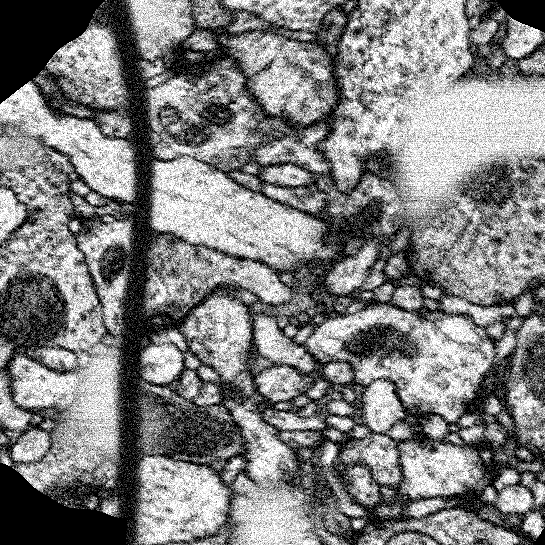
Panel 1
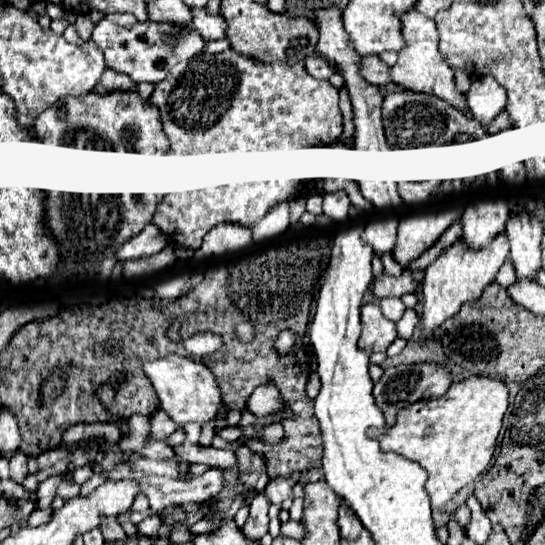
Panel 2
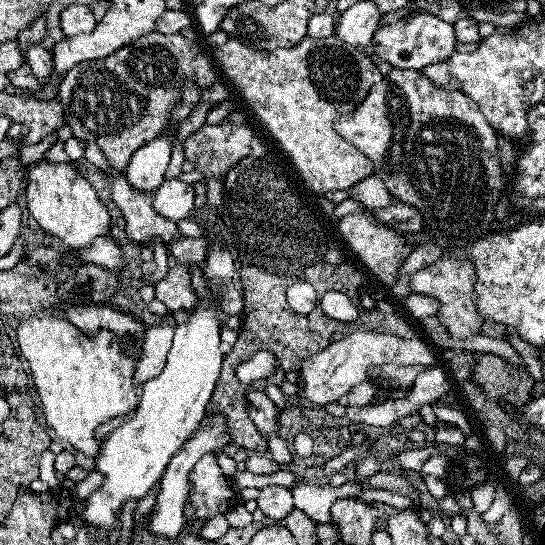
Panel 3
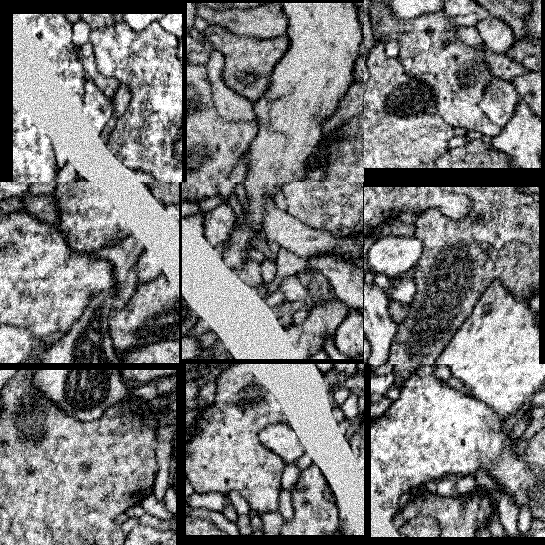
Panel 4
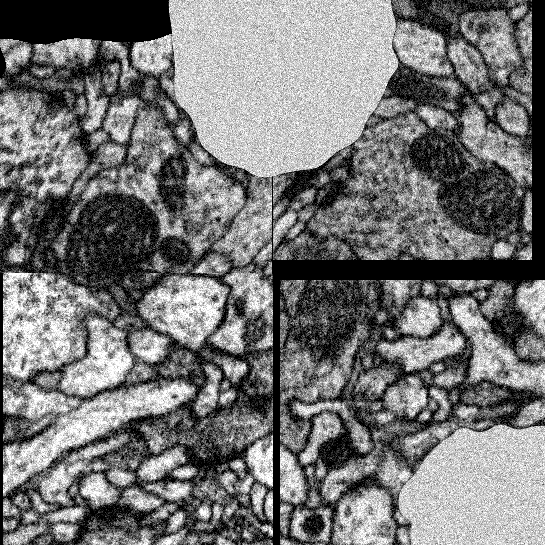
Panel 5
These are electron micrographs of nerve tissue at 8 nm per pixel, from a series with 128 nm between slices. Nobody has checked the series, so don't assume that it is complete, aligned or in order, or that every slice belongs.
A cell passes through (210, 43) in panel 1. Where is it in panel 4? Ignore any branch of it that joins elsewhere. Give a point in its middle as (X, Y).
(44, 183)

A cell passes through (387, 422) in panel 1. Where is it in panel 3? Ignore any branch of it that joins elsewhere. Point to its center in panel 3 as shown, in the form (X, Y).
(323, 378)

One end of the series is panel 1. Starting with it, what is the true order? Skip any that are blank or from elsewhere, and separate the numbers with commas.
1, 4, 5, 3, 2

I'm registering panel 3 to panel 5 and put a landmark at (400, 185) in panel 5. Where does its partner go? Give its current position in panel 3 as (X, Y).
(188, 103)

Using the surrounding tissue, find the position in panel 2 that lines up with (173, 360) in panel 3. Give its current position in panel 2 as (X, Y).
(364, 401)

